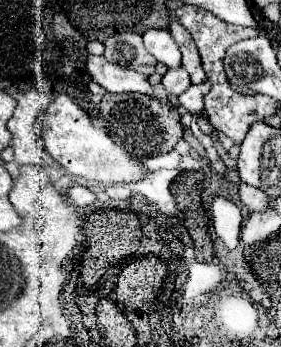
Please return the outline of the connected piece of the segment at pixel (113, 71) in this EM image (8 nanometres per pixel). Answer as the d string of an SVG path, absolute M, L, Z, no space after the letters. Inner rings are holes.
M89 56L87 70L91 74L91 80L103 86L107 92L141 92L155 96L155 88L149 84L145 74L107 62L103 56Z

